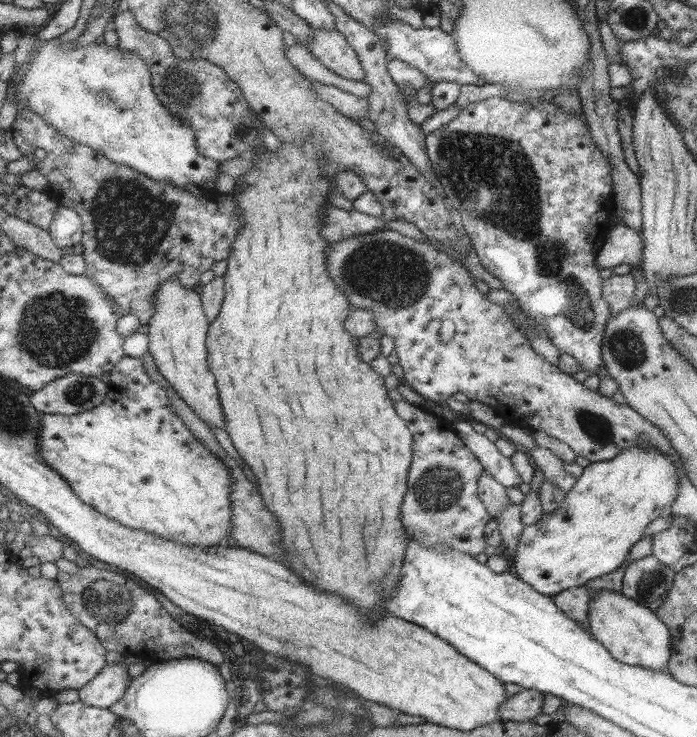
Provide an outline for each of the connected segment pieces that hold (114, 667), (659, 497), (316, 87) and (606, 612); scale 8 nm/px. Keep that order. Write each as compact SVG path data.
M125 655L121 662L105 664L87 684L78 690L79 701L85 706L108 709L124 696L130 682L127 664L135 662L132 655Z
M643 445L634 447L633 449L626 449L625 451L622 450L617 457L611 458L609 461L590 462L589 465L582 468L582 474L576 478L574 486L566 492L563 500L557 505L557 508L555 508L553 512L542 513L541 517L533 524L524 526L520 534L519 544L514 550L515 557L513 557L510 562L513 568L515 568L517 578L520 578L524 583L528 583L528 586L531 586L533 590L540 594L553 598L563 590L584 586L587 580L591 580L591 578L599 578L599 576L603 576L603 574L609 574L609 572L617 570L619 566L624 564L629 549L633 548L633 545L643 537L643 529L647 527L647 524L657 518L664 518L666 516L668 507L671 506L671 503L673 503L673 500L677 497L679 472L677 466L671 463L669 458L666 458L663 454L658 454L652 447Z
M309 81L311 84L311 90L317 94L318 98L331 104L334 110L345 116L347 119L361 119L367 118L367 100L353 96L348 92L336 89L331 85L321 84L317 81Z
M601 590L589 600L586 619L589 625L587 632L601 643L617 662L667 673L667 660L672 654L669 629L648 607L641 606L620 593Z

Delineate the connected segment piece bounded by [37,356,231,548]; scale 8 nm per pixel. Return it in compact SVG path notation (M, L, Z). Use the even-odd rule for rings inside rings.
M127 356L117 361L108 373L109 391L103 402L88 413L71 416L41 413L45 432L37 434L40 462L61 474L82 503L94 507L121 526L143 530L183 546L207 548L220 545L229 538L231 526L229 469L189 433L183 421L169 407L169 397L150 380L141 361Z

